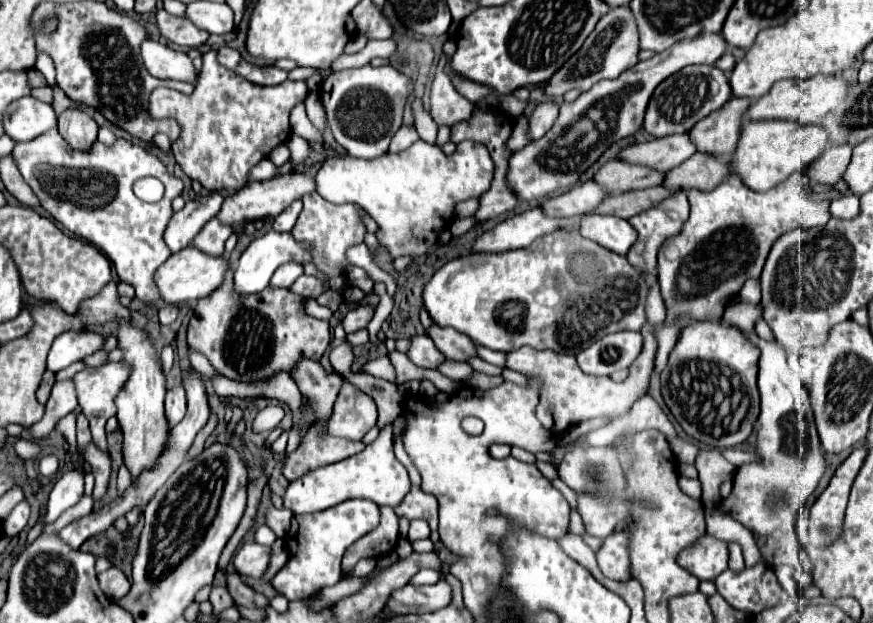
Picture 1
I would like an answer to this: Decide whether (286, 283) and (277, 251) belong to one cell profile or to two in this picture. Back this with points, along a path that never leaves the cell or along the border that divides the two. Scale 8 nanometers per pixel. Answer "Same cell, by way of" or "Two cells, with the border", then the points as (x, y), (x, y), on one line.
Two cells, with the border (269, 286), (270, 279), (272, 278), (274, 271), (276, 271), (278, 267), (281, 267), (284, 263), (290, 261), (295, 261), (296, 263), (302, 264)

